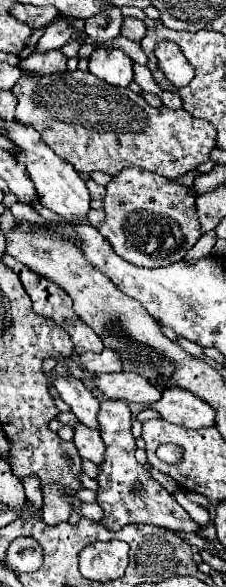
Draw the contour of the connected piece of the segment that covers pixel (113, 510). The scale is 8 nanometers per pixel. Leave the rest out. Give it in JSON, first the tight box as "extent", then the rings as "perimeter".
{"extent":[95,401,199,533],"perimeter":[[[103,401],[101,403],[101,411],[99,411],[99,433],[101,439],[105,443],[105,459],[103,463],[99,463],[99,473],[95,477],[95,481],[99,483],[99,491],[97,491],[97,501],[101,505],[101,509],[105,511],[105,517],[99,521],[101,525],[109,527],[111,531],[119,531],[125,525],[137,525],[137,523],[151,523],[157,527],[165,527],[171,531],[185,531],[185,533],[197,533],[199,525],[189,517],[189,513],[173,499],[171,493],[167,493],[155,479],[151,479],[151,473],[139,465],[135,461],[135,437],[131,433],[131,411],[129,405],[123,401]]]}

